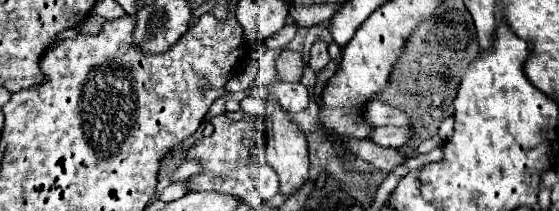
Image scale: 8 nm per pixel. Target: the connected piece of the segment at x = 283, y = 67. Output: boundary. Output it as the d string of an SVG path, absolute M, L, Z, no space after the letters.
M284 50L284 52L280 54L280 58L276 60L276 68L280 70L282 80L286 80L286 82L298 82L298 80L302 78L304 62L302 62L302 58L300 58L298 52Z

